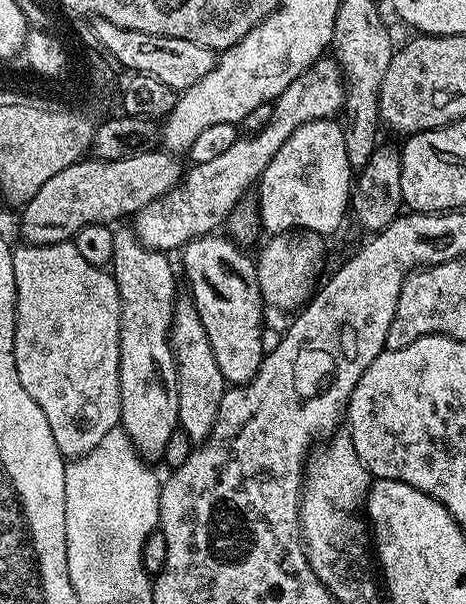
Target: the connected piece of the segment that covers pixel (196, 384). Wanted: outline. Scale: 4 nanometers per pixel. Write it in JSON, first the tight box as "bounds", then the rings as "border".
{"bounds":[171,300,225,444],"border":[[[183,300],[176,305],[175,321],[171,329],[171,349],[175,351],[179,377],[179,425],[192,443],[202,444],[210,437],[217,420],[225,383],[221,368],[217,368],[209,336],[205,336],[205,328],[190,301]]]}

